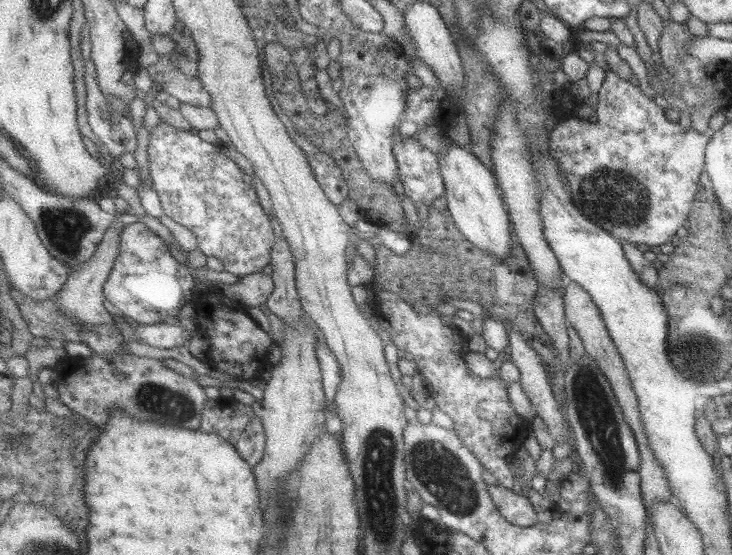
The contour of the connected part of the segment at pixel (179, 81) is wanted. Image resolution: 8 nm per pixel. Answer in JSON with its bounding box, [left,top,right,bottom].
[148,56,212,108]

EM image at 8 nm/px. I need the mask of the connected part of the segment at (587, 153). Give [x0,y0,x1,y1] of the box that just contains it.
[550,69,710,247]

